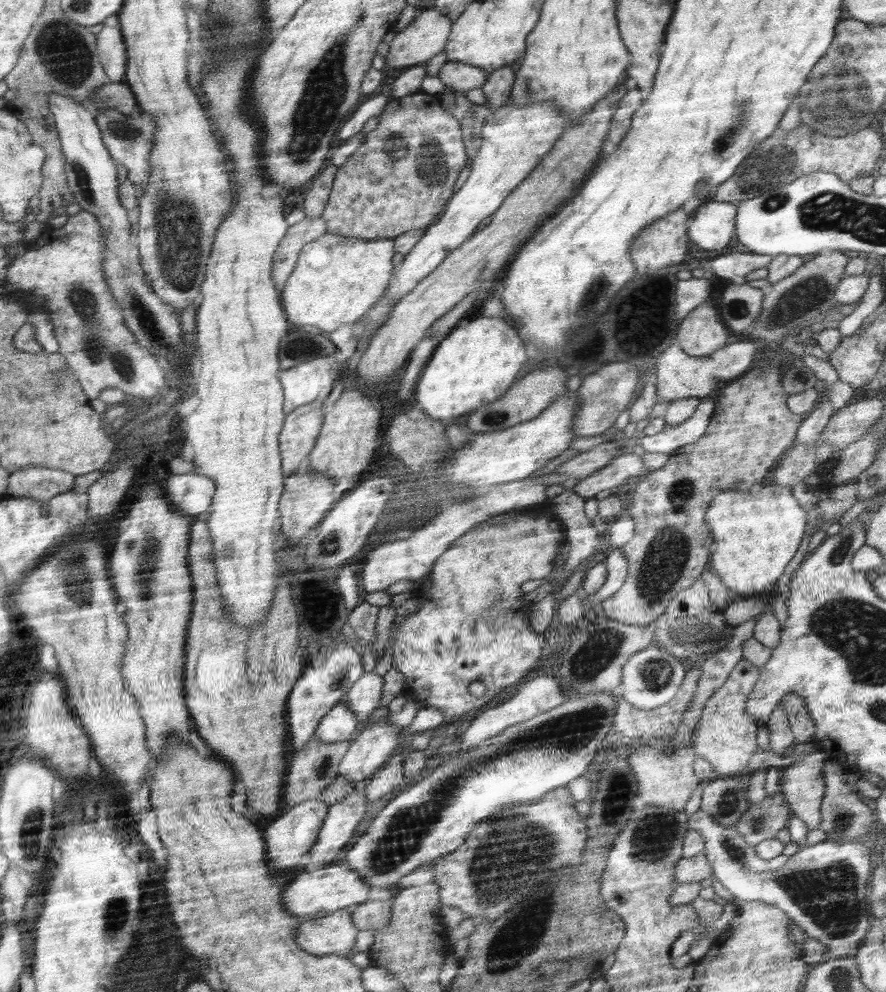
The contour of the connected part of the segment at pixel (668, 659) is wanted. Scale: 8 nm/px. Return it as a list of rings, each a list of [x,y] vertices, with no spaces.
[[[653,643],[648,648],[631,656],[622,667],[622,678],[619,695],[626,699],[632,707],[650,711],[675,698],[676,690],[684,678],[684,666],[678,662],[671,652]]]

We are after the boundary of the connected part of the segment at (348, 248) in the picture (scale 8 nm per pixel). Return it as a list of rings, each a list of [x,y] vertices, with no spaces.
[[[322,234],[320,239],[306,244],[296,262],[296,267],[282,289],[283,306],[288,320],[294,328],[316,327],[324,333],[334,332],[344,324],[352,325],[356,320],[383,298],[392,278],[392,256],[395,240],[363,241],[342,236]]]

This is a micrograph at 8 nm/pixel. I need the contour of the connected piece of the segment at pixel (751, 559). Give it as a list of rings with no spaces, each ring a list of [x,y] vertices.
[[[770,484],[746,492],[724,491],[708,512],[708,524],[716,532],[718,546],[712,554],[713,571],[740,598],[766,592],[782,576],[806,534],[806,511],[800,508],[790,487]]]

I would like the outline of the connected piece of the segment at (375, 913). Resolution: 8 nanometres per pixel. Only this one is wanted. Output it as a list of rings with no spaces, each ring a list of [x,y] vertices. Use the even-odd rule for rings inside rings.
[[[393,894],[381,900],[368,900],[357,904],[351,910],[354,924],[359,930],[374,930],[385,927],[391,919],[391,903]]]

